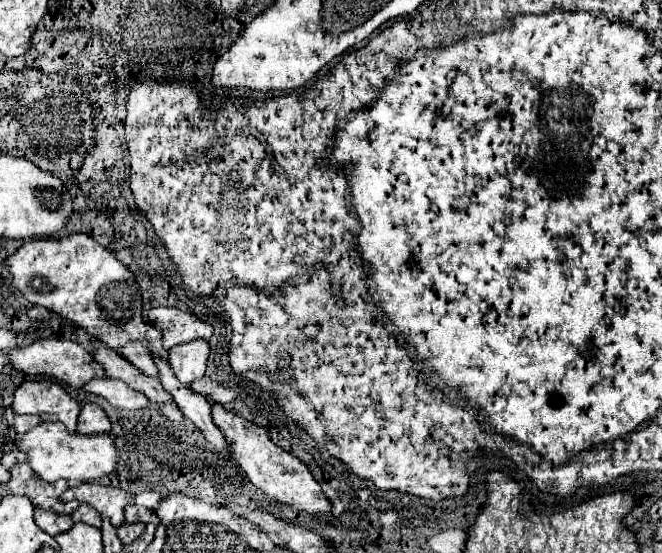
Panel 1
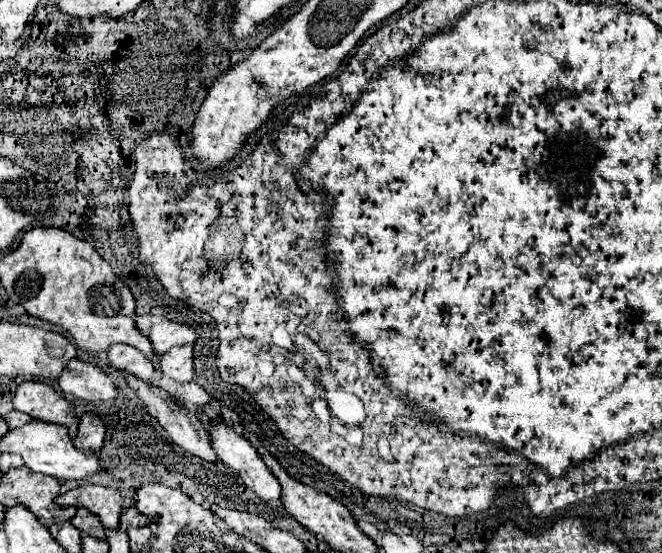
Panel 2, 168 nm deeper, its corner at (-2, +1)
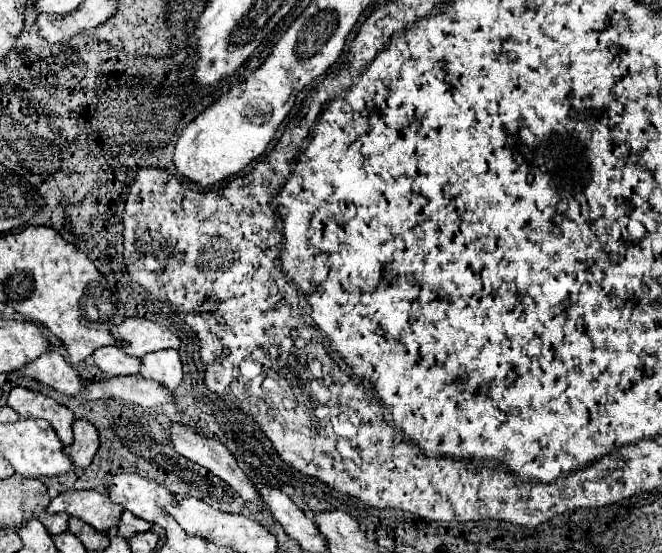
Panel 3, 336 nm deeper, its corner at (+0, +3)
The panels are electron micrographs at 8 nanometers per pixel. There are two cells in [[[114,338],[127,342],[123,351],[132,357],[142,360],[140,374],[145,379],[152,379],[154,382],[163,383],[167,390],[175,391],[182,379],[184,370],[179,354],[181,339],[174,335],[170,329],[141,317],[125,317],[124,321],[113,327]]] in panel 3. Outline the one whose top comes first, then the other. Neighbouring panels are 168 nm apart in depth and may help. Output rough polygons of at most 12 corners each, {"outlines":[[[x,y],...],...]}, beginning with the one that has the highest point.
{"outlines":[[[141,317],[113,327],[123,351],[142,359],[161,349],[179,350],[170,329]],[[161,349],[141,360],[143,378],[175,391],[184,370],[179,350]]]}

